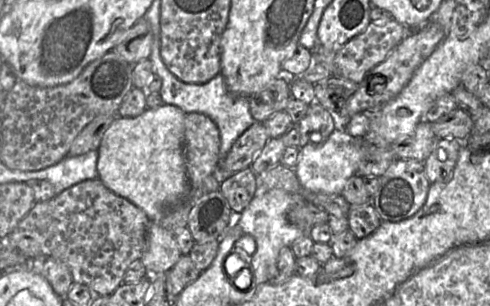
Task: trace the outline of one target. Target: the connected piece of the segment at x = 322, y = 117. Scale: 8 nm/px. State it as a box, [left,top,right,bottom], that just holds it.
[296,102,335,146]

